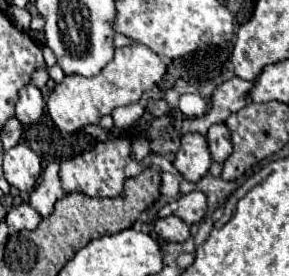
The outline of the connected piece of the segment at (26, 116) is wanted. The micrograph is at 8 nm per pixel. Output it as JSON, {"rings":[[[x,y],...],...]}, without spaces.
{"rings":[[[32,84],[22,86],[16,102],[16,118],[22,122],[22,126],[36,122],[42,116],[42,112],[44,112],[44,98],[40,90]]]}

